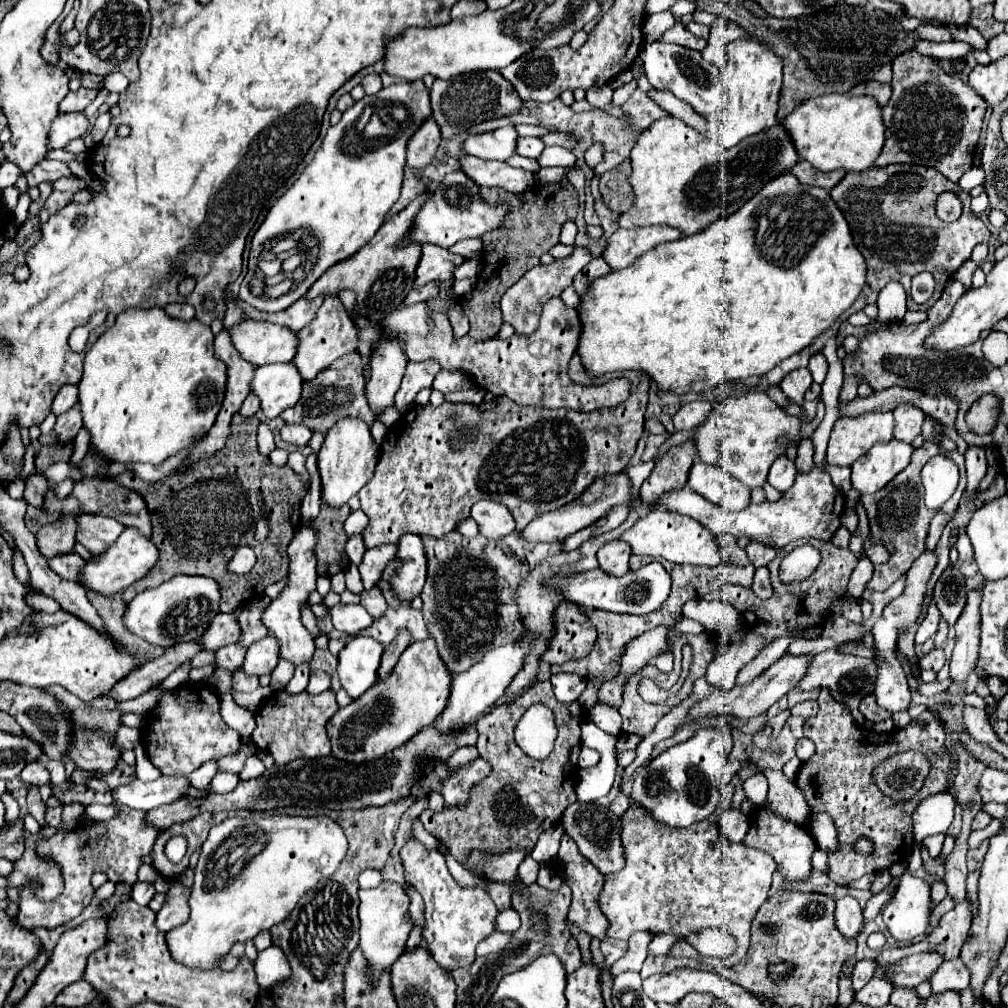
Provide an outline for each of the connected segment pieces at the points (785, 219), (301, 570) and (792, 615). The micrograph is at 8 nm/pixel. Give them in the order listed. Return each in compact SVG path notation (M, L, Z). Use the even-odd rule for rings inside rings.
M785 173L781 179L773 179L761 195L755 195L741 207L741 211L735 211L731 217L723 221L711 223L705 231L697 235L687 235L677 241L661 243L655 249L647 251L641 255L631 267L613 271L605 277L599 277L591 283L589 293L583 297L579 305L579 317L581 317L581 337L579 337L579 347L577 351L583 357L583 365L591 375L603 375L607 371L621 371L621 369L639 369L649 373L653 381L661 389L671 389L675 393L687 393L687 391L703 391L715 385L721 385L725 381L741 381L751 375L765 375L773 367L777 367L781 361L789 359L791 355L803 351L807 345L813 343L815 337L823 335L843 311L847 311L853 301L861 295L863 287L867 283L867 265L861 255L861 251L853 245L853 235L849 229L849 223L845 221L841 209L833 201L827 189L823 187L813 187L813 185L803 185L799 183L797 177L791 173ZM809 193L809 199L787 199L787 197L799 197Z
M305 519L303 525L297 529L293 543L289 545L289 585L281 591L281 595L271 601L271 605L265 609L263 613L263 623L265 627L269 627L269 631L279 639L281 643L281 657L287 659L289 663L293 663L295 667L313 661L315 655L315 643L311 633L303 627L301 623L301 613L299 607L303 601L307 601L309 591L315 589L315 579L317 579L317 559L315 559L315 545L317 545L317 527L315 527L315 519Z
M797 539L793 543L789 543L789 547L783 547L779 551L779 555L767 565L771 571L771 579L773 579L773 587L775 587L775 595L767 601L761 599L753 599L753 597L741 597L741 593L737 593L737 587L731 585L729 593L725 595L725 601L731 603L747 621L747 611L755 613L757 621L767 621L767 623L775 623L775 625L753 625L757 631L761 631L763 635L767 635L769 641L785 635L787 631L793 629L803 629L803 627L815 627L815 625L823 625L825 619L829 617L829 608L836 598L847 593L847 586L851 576L851 571L855 569L857 559L853 557L853 553L849 549L841 549L835 547L831 541L823 541L823 539ZM799 545L813 545L815 549L819 549L821 553L821 563L817 565L817 569L803 581L799 583L783 583L779 577L779 565L783 561L785 555L789 555L795 547Z

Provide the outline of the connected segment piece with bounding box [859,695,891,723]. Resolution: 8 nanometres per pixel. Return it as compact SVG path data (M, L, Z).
M867 695L867 697L861 701L859 709L861 709L861 713L865 715L865 719L869 719L869 721L873 721L873 723L879 723L879 721L885 721L885 719L891 717L889 711L885 711L883 707L877 705L877 701L875 701L873 695Z

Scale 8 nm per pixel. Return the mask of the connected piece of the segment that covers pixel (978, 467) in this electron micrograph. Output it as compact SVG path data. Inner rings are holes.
M969 447L969 451L965 453L965 463L967 463L967 487L965 487L965 499L969 499L975 491L979 481L983 479L985 471L987 471L987 459L985 459L985 451L981 447Z

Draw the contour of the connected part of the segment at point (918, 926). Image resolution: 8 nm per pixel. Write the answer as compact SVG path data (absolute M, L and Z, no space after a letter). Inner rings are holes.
M915 875L901 879L895 897L883 909L883 921L897 941L925 935L931 915L931 885Z

